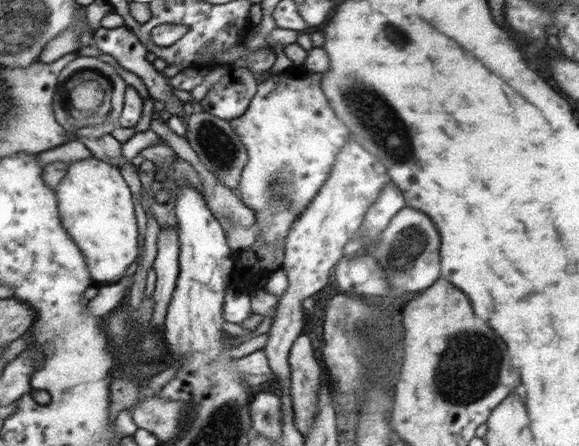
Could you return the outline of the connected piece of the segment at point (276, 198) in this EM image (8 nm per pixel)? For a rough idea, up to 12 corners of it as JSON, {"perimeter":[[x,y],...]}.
{"perimeter":[[322,72],[258,85],[230,121],[249,156],[235,191],[265,245],[285,240],[349,129]]}

